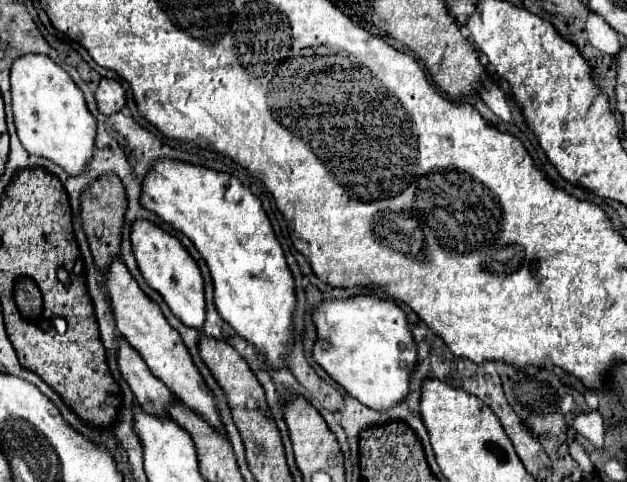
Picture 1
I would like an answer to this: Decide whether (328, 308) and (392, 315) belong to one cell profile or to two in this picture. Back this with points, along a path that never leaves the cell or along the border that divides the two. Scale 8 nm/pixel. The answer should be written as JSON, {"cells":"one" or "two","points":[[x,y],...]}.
{"cells":"one","points":[[377,312]]}

